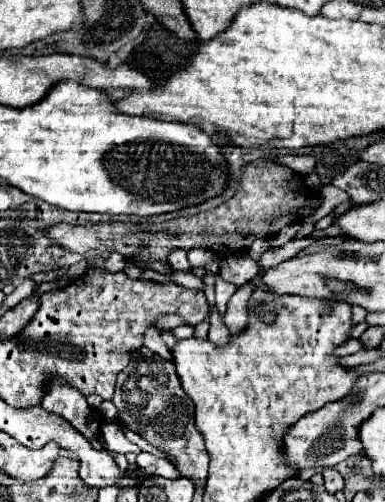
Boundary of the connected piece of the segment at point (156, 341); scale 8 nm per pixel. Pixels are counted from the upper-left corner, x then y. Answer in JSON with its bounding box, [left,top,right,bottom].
[144,327,172,359]

